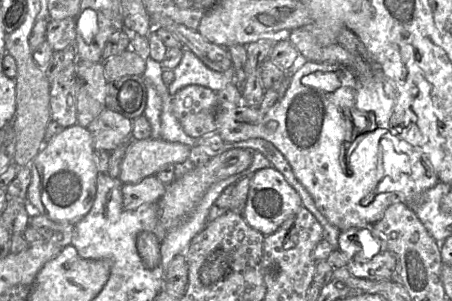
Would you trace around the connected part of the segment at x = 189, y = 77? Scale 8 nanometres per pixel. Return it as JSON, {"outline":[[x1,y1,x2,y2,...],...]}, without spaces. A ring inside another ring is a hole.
{"outline":[[190,49,183,50,180,64,173,70,174,80,168,86,173,97,177,91,188,85,200,85,219,92,234,83,234,68,217,72,208,68]]}

